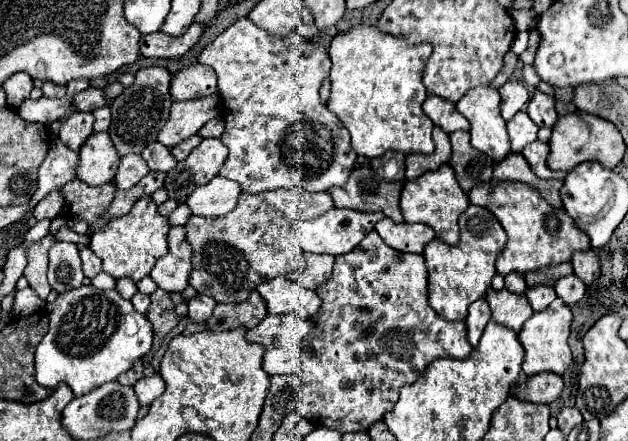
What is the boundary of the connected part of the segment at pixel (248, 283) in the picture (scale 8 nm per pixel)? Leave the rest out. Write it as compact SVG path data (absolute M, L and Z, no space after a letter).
M280 189L260 195L242 193L232 215L216 219L192 215L186 223L186 237L194 251L190 285L216 303L242 303L254 285L278 275L290 275L306 263L306 252L292 241L290 225L296 219L316 219L330 211L332 205L330 193Z

